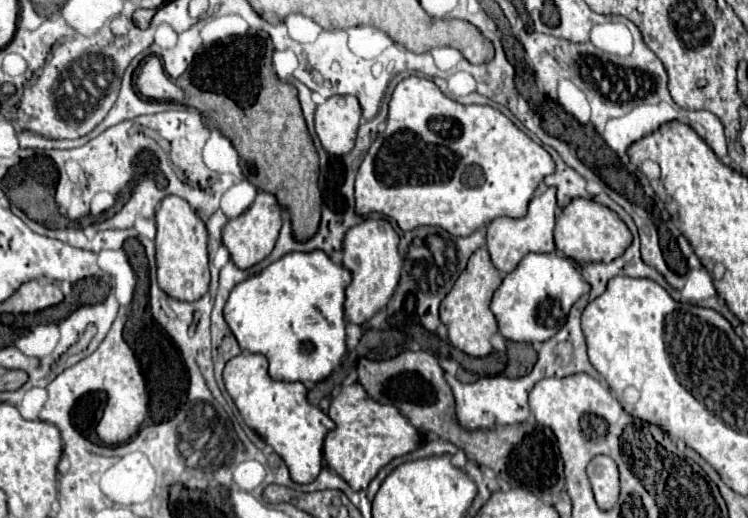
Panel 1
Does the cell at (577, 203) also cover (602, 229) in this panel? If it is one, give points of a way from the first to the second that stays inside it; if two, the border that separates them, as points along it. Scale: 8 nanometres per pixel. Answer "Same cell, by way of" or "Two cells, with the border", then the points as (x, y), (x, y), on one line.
Same cell, by way of (596, 231)

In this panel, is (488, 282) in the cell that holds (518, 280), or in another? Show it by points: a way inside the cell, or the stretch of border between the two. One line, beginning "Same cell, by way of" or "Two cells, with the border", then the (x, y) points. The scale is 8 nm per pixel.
Two cells, with the border (498, 333), (498, 323), (494, 313), (490, 310), (490, 304), (494, 292), (502, 283), (504, 276)

